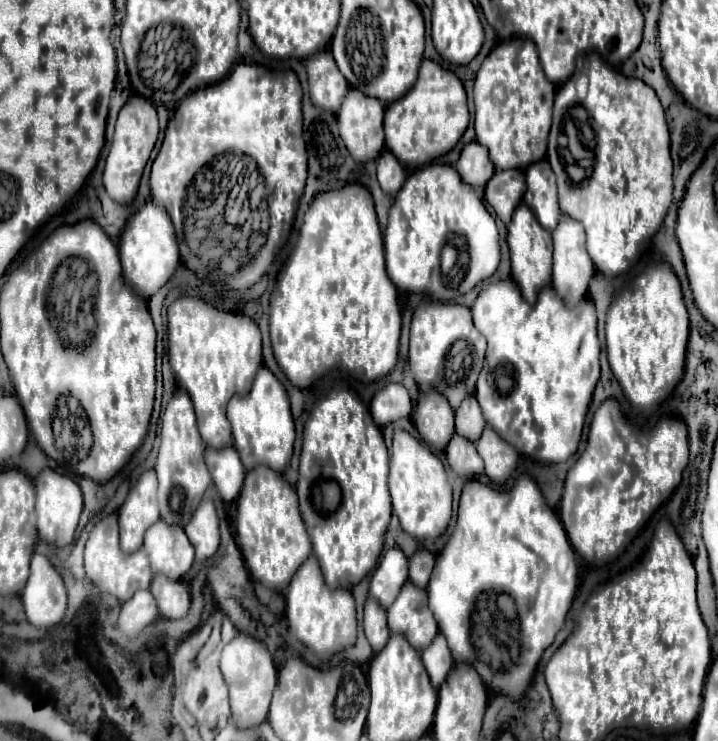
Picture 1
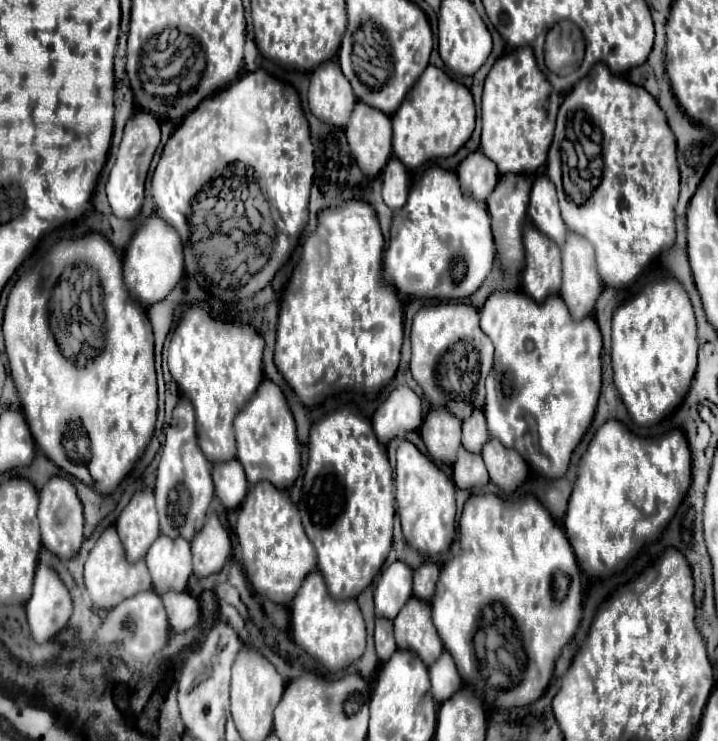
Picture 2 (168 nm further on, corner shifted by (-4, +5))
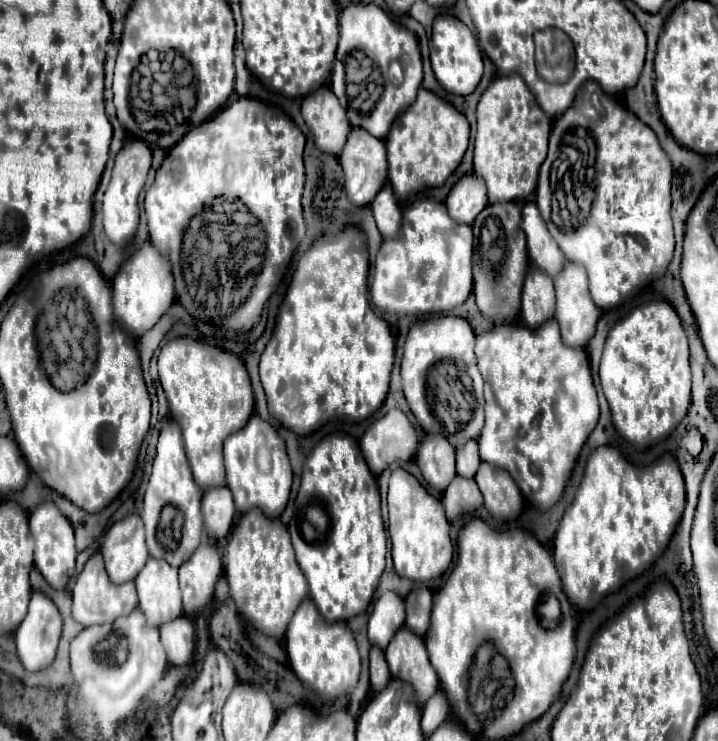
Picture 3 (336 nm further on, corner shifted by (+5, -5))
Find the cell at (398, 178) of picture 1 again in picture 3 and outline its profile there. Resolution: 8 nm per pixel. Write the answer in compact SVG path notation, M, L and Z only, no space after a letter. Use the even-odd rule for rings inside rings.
M390 183L384 185L384 189L376 195L372 201L372 213L376 217L376 225L382 233L384 239L396 239L400 235L400 219L402 219L402 209L398 205L398 199L392 193Z

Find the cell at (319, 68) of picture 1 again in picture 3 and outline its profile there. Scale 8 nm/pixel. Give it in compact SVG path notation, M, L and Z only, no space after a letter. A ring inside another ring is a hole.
M328 87L304 97L302 117L314 135L314 145L328 155L340 155L352 127L346 111L340 107L336 95Z

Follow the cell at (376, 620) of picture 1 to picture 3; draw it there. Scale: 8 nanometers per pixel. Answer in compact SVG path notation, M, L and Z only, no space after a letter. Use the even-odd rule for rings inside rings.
M378 647L370 649L370 685L372 691L382 691L388 685L390 679L390 671L388 671L388 663L384 659L384 651Z

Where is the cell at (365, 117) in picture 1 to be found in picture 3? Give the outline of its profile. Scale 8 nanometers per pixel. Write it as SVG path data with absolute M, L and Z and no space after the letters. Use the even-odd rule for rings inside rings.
M352 129L348 135L348 141L340 153L340 165L344 169L344 189L348 199L358 205L358 207L366 207L372 203L372 199L378 195L380 187L384 187L386 177L388 177L388 163L386 163L386 151L384 151L384 143L372 135L368 135L368 131L364 129Z

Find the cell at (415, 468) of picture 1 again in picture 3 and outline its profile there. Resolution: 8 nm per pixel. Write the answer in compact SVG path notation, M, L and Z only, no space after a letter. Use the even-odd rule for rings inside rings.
M396 469L390 475L388 509L388 533L392 541L392 561L396 573L410 581L430 581L442 577L452 563L454 553L450 541L450 523L444 515L442 503L432 497L414 475L406 473L404 469Z

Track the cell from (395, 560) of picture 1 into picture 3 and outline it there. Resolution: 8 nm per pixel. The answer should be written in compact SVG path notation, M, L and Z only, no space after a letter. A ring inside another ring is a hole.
M384 593L376 599L370 621L368 621L368 639L372 645L384 649L388 647L392 635L404 625L404 599L396 593Z

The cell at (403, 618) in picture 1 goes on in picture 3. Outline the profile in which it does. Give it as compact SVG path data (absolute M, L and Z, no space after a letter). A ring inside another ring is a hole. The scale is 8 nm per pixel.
M404 627L392 637L384 653L388 659L390 675L394 679L412 683L412 689L416 691L416 703L424 707L424 703L436 693L436 687L440 687L438 675L428 663L424 639L412 635L412 631Z

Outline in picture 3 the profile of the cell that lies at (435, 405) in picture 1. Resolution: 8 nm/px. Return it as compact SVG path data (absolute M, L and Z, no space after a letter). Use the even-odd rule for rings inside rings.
M428 435L418 447L416 463L424 481L440 493L446 491L448 483L456 477L454 447L444 439L444 435Z

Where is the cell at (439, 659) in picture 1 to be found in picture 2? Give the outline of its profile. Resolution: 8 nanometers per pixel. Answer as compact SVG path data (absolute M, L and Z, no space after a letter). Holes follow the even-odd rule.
M447 649L429 667L429 677L431 677L431 693L437 703L449 699L463 685L461 675L455 667L455 661L453 661L453 657L449 657Z

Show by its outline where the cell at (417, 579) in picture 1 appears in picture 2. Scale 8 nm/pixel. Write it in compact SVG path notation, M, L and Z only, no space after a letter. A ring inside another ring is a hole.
M425 561L421 563L415 571L413 571L413 595L429 601L433 597L435 591L435 581L439 575L439 565L433 561Z

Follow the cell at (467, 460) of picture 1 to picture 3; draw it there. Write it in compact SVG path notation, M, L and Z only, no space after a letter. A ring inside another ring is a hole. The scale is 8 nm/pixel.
M456 475L454 481L448 485L448 489L444 491L442 503L446 507L448 519L454 521L456 517L482 507L482 495L480 495L480 489L476 487L474 479L464 479L464 477Z

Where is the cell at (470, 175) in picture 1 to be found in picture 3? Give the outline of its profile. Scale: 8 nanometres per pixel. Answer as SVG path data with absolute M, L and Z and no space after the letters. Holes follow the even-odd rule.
M464 175L452 187L452 191L446 199L448 215L452 215L452 219L456 223L468 223L468 225L472 225L476 215L486 205L488 205L488 197L486 197L484 181L476 175Z

